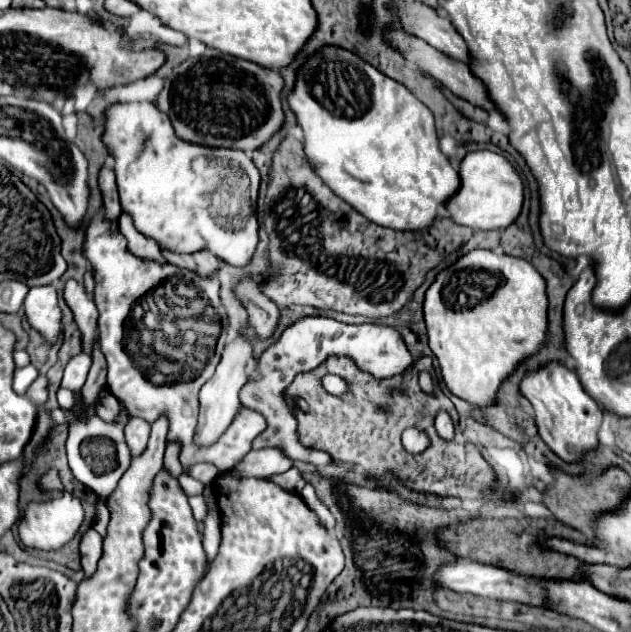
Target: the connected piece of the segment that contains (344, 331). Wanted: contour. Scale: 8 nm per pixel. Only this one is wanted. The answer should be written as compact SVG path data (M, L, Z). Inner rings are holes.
M321 316L303 318L303 320L295 322L293 326L289 326L283 332L281 340L275 346L269 346L263 352L263 356L259 358L257 366L261 372L261 380L249 382L241 390L241 404L249 406L253 410L259 410L269 424L267 430L257 440L253 440L255 450L267 448L267 446L279 446L293 460L303 460L303 462L309 462L315 466L325 466L329 462L329 456L325 452L305 448L299 442L297 418L295 418L297 406L287 400L285 390L297 374L315 370L321 362L325 362L331 356L345 356L345 358L353 360L359 370L365 370L367 374L371 374L375 378L391 378L395 374L401 374L413 362L399 332L391 326L377 326L377 324L351 326L351 324L343 324L343 322L337 322L331 318L321 318Z

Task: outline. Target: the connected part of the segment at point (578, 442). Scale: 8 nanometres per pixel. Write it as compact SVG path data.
M547 364L523 378L521 392L535 410L535 422L543 442L559 458L565 462L581 462L587 452L597 450L597 432L601 428L603 410L599 410L599 404L583 390L581 382L569 368L561 364Z

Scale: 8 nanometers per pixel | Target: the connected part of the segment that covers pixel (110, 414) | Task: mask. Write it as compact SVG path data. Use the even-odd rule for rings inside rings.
M107 388L101 390L99 404L97 404L97 416L103 416L105 422L115 422L119 412L121 412L121 404L117 402L117 398Z

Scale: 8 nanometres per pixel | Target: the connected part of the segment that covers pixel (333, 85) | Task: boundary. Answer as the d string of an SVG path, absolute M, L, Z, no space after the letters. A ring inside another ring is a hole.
M325 46L299 70L297 84L287 100L305 132L309 164L337 196L371 222L393 230L431 228L439 218L439 208L459 190L459 172L451 168L451 162L439 150L431 110L413 98L405 86L387 78L359 56L335 46Z

